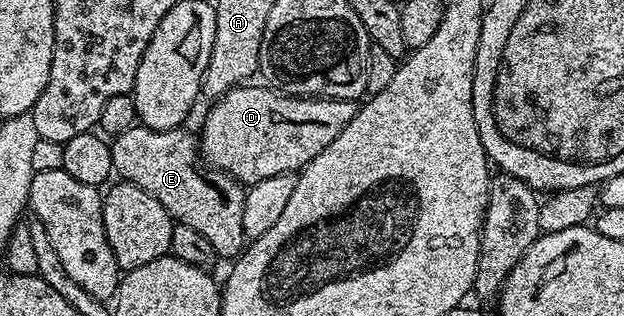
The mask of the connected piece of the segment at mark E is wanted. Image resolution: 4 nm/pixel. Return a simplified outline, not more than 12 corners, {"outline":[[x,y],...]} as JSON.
{"outline":[[135,126],[112,166],[170,215],[242,255],[246,188],[198,169],[185,127]]}

